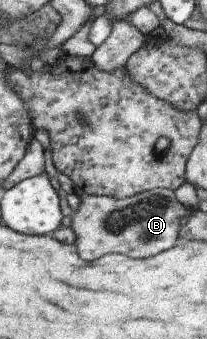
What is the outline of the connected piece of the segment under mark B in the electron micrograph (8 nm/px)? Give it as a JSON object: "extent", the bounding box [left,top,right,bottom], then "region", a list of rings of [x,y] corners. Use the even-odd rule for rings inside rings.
{"extent":[71,189,190,260],"region":[[[152,189],[117,199],[96,193],[78,194],[78,207],[71,215],[76,252],[82,260],[96,260],[108,252],[120,252],[132,258],[144,258],[178,244],[178,220],[190,212],[174,197],[171,190]]]}

